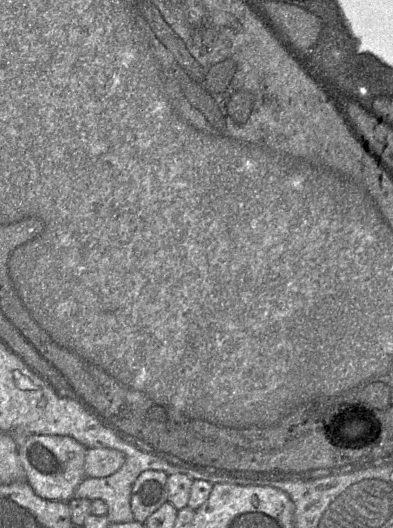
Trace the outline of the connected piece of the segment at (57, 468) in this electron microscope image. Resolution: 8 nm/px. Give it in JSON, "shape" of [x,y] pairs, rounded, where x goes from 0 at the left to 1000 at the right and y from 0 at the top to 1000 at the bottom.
{"shape":[[[74,824],[66,831],[41,831],[46,862],[64,888],[69,913],[87,932],[115,945],[176,951],[188,941],[198,919],[219,905],[216,867],[221,848],[176,826]]]}

